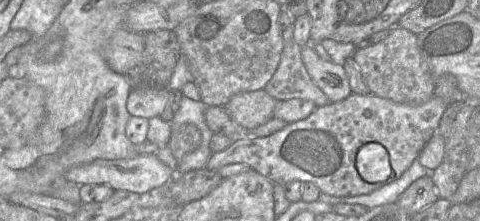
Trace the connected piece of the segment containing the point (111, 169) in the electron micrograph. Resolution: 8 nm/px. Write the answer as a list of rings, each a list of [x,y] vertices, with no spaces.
[[[139,154],[130,159],[104,160],[75,166],[69,169],[64,178],[78,185],[105,184],[115,191],[125,190],[134,193],[146,193],[170,183],[175,177],[172,169],[158,159],[155,154]]]

